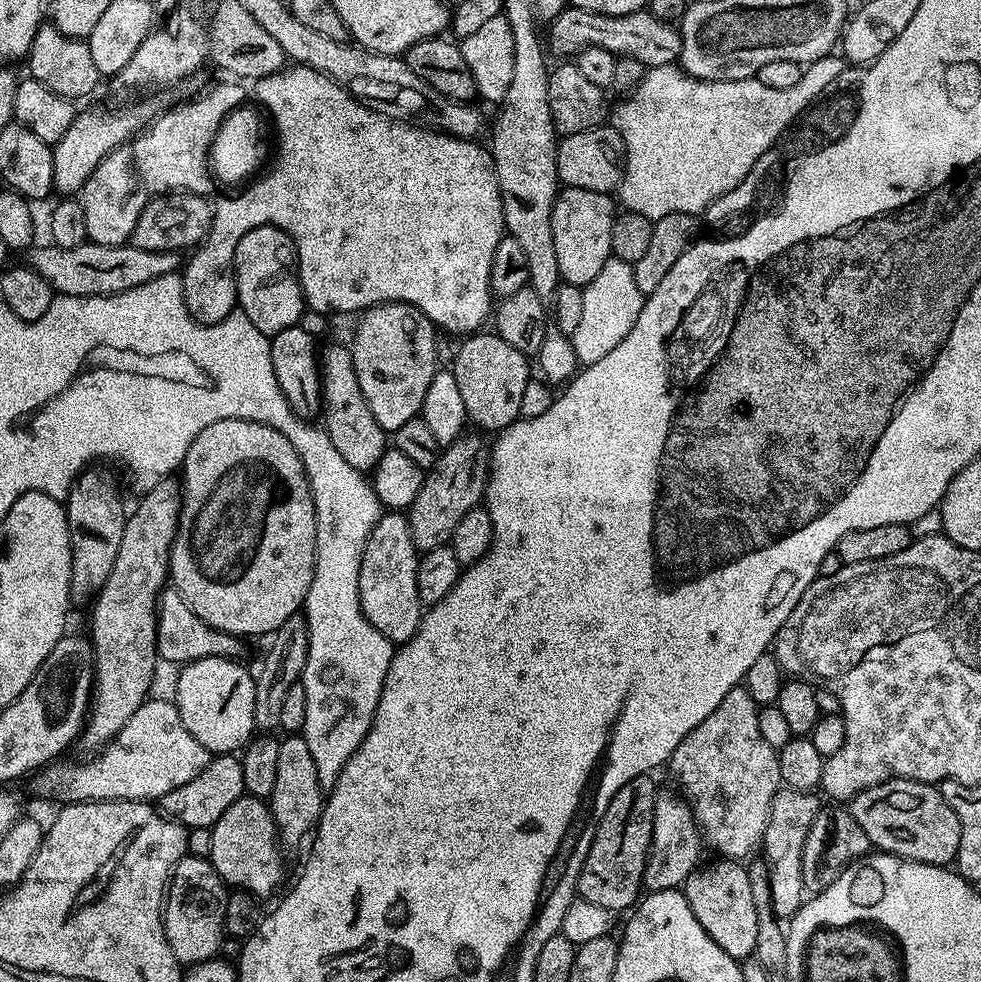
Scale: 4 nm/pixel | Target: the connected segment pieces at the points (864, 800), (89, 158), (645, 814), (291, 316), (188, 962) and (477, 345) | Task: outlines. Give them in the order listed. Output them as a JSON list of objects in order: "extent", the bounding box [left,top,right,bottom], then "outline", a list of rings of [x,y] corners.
[{"extent":[850,780,960,866],"outline":[[[887,780],[863,788],[857,796],[852,797],[850,811],[858,826],[866,830],[866,838],[870,838],[873,849],[923,864],[948,866],[956,859],[956,847],[960,841],[958,814],[954,814],[954,810],[935,784],[923,784],[917,780]]]},{"extent":[52,104,149,194],"outline":[[[136,104],[133,108],[92,108],[89,112],[77,111],[66,134],[62,134],[62,138],[56,141],[52,149],[55,191],[60,194],[79,193],[90,174],[94,174],[98,162],[102,162],[106,154],[132,139],[149,120],[148,108],[144,104]]]},{"extent":[576,775,658,914],"outline":[[[651,775],[639,776],[614,798],[610,798],[610,806],[606,806],[606,814],[598,822],[594,842],[590,842],[590,850],[586,854],[586,862],[582,862],[582,870],[578,874],[576,883],[576,896],[586,902],[594,902],[597,906],[606,906],[606,910],[620,914],[622,910],[631,909],[641,899],[644,882],[644,864],[648,861],[648,847],[652,841],[652,823],[654,822],[654,806],[658,795],[658,787],[652,781]]]},{"extent":[235,224,306,338],"outline":[[[263,224],[247,232],[236,243],[235,288],[240,299],[239,311],[244,312],[265,336],[271,338],[277,332],[301,323],[300,315],[306,312],[306,305],[296,266],[296,247],[282,229]]]},{"extent":[162,855,229,966],"outline":[[[185,855],[184,859],[176,863],[172,870],[172,879],[168,882],[166,889],[166,899],[162,909],[164,917],[164,933],[166,942],[174,954],[174,958],[181,965],[191,966],[201,964],[203,960],[211,960],[217,955],[220,943],[226,940],[224,931],[224,915],[226,914],[226,898],[229,889],[224,883],[224,879],[214,870],[211,859],[202,856]]]},{"extent":[450,330,530,433],"outline":[[[480,330],[461,340],[464,341],[456,352],[450,375],[458,386],[458,394],[462,394],[464,415],[471,423],[473,420],[478,427],[485,428],[480,429],[485,433],[499,433],[521,419],[522,394],[530,381],[529,357],[514,350],[510,342],[502,342],[502,338],[492,330]]]}]

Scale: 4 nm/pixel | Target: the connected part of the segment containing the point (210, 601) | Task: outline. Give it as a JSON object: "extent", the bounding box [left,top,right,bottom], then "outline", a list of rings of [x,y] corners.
{"extent":[168,420,316,638],"outline":[[[223,420],[214,422],[214,426],[206,426],[206,430],[202,430],[202,434],[194,438],[182,465],[183,472],[182,492],[186,499],[180,506],[180,525],[176,528],[172,553],[168,559],[171,587],[184,599],[186,606],[190,606],[190,610],[194,610],[194,614],[198,614],[202,622],[214,626],[214,630],[241,638],[275,634],[282,622],[286,622],[286,618],[297,615],[303,609],[316,565],[316,507],[300,455],[296,453],[291,442],[269,424],[259,424],[253,420]]]}

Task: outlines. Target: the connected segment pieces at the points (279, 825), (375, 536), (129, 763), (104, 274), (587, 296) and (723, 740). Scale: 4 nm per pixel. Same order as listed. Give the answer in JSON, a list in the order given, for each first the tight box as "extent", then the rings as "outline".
[{"extent":[270,735,325,846],"outline":[[[285,735],[278,746],[278,775],[270,797],[279,843],[287,846],[298,843],[304,835],[307,837],[319,821],[325,799],[325,793],[318,782],[318,769],[314,766],[313,756],[310,755],[310,746],[306,746],[303,735]]]},{"extent":[358,510,422,645],"outline":[[[388,510],[381,515],[366,542],[358,574],[360,609],[370,626],[377,628],[393,645],[405,644],[418,630],[422,605],[418,598],[420,556],[410,538],[408,517],[403,511]]]},{"extent":[31,699,210,802],"outline":[[[145,699],[138,710],[134,710],[130,722],[118,730],[118,734],[106,747],[95,753],[85,764],[60,764],[53,762],[37,771],[31,777],[32,792],[44,800],[60,800],[59,802],[95,802],[97,800],[143,800],[159,801],[162,794],[170,794],[184,783],[190,782],[194,774],[198,774],[208,765],[210,753],[200,745],[198,738],[186,730],[186,722],[182,722],[182,714],[178,714],[175,703],[168,700]]]},{"extent":[26,242,182,296],"outline":[[[51,242],[45,244],[45,248],[36,246],[27,253],[29,256],[26,264],[38,274],[42,274],[46,282],[50,282],[53,293],[62,296],[117,296],[126,290],[134,290],[134,286],[146,286],[146,282],[154,282],[154,278],[162,278],[171,272],[179,273],[182,268],[182,256],[179,251],[142,250],[131,242],[118,246],[102,246],[86,242],[73,248],[59,248]]]},{"extent":[571,258,646,366],"outline":[[[615,258],[608,260],[606,266],[598,270],[598,278],[583,285],[582,291],[582,319],[571,338],[577,361],[587,366],[606,358],[606,354],[630,334],[634,322],[638,322],[638,314],[642,314],[646,297],[634,282],[632,265]]]},{"extent":[666,687,782,861],"outline":[[[744,687],[730,690],[718,702],[718,710],[678,742],[666,765],[692,809],[703,843],[726,860],[747,861],[751,852],[763,845],[770,802],[782,787],[778,752],[758,730],[759,713],[760,708]]]}]

